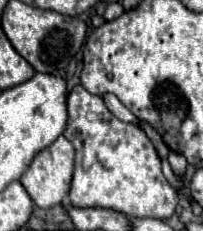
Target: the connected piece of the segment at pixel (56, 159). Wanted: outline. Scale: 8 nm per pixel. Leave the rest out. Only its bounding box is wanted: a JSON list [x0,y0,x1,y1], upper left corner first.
[20,137,74,209]

